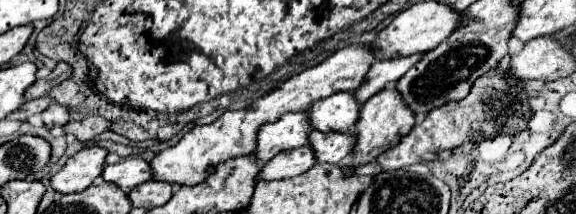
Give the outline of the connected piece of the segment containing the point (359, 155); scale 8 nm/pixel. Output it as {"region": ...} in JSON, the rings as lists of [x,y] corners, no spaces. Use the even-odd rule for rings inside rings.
{"region":[[[394,86],[380,90],[360,110],[360,120],[354,126],[354,134],[358,138],[358,144],[354,148],[354,154],[352,154],[354,160],[350,166],[372,162],[378,154],[396,146],[400,142],[400,138],[412,130],[412,126],[414,126],[414,114],[412,114],[412,108],[404,102],[402,94]]]}

